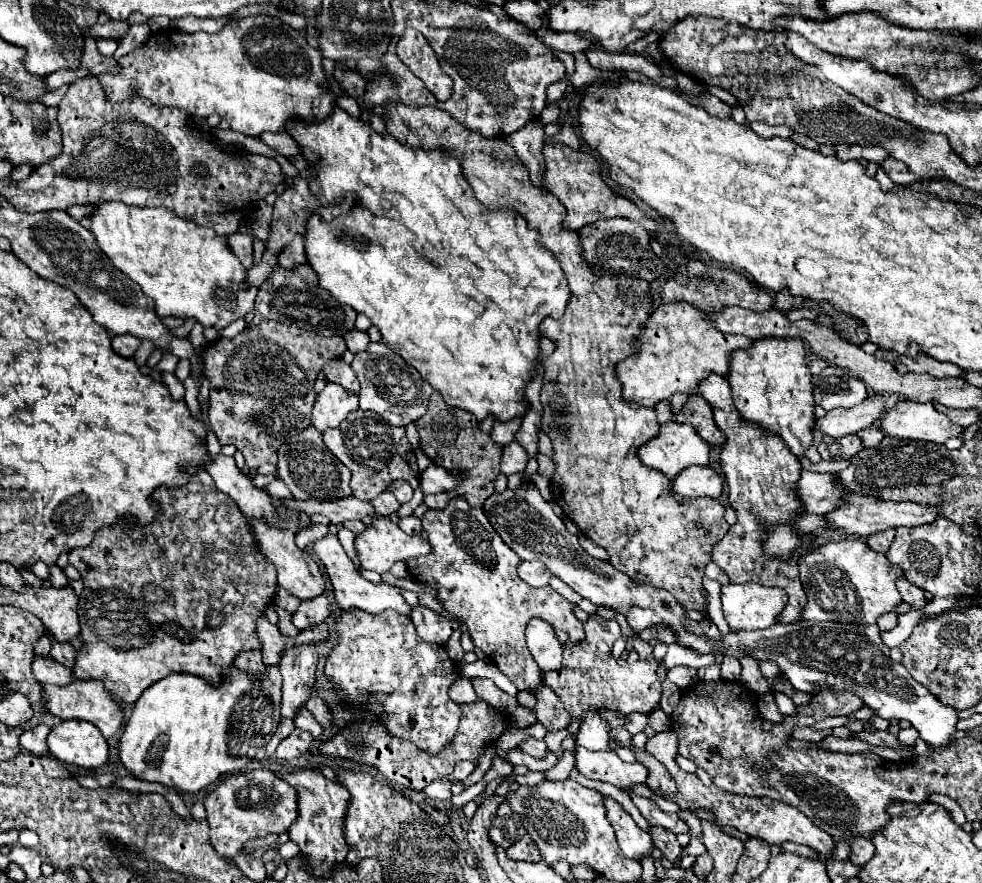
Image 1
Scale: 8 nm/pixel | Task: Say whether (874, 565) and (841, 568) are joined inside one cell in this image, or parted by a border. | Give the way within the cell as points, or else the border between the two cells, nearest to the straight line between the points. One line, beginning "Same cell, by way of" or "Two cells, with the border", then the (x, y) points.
Same cell, by way of (858, 569)

